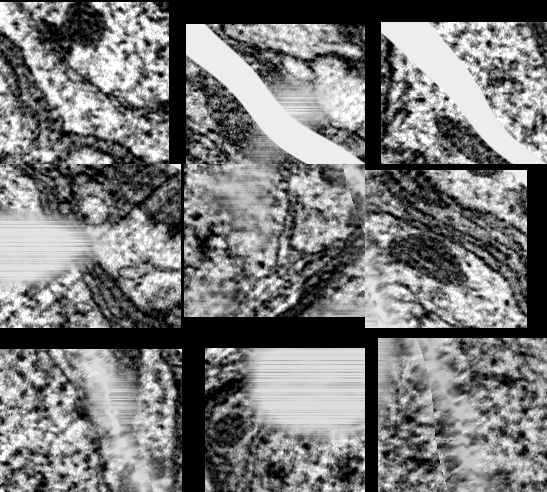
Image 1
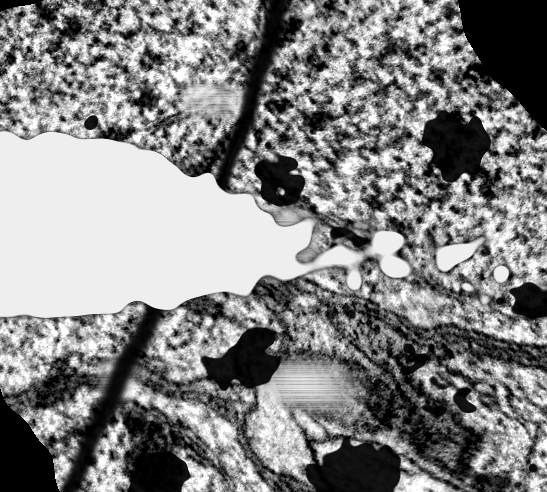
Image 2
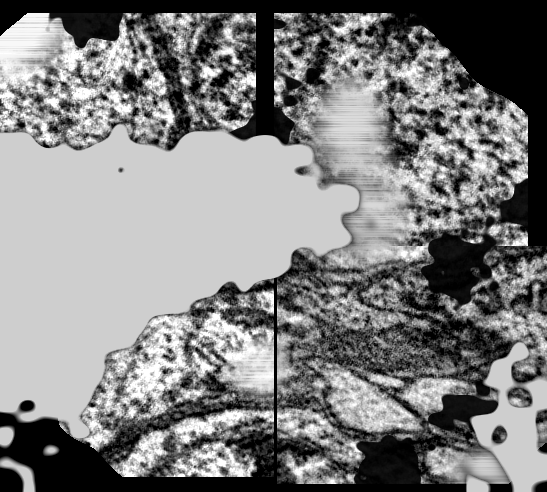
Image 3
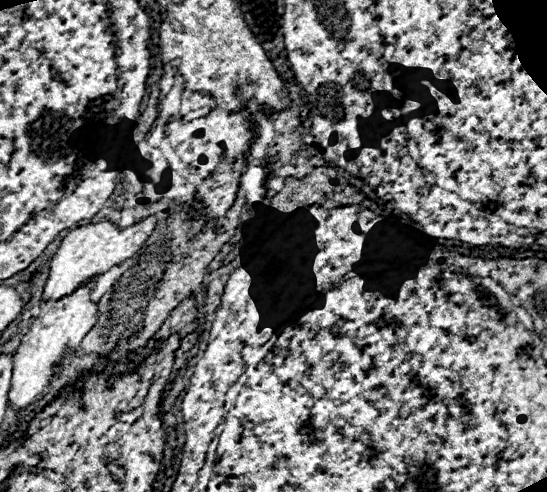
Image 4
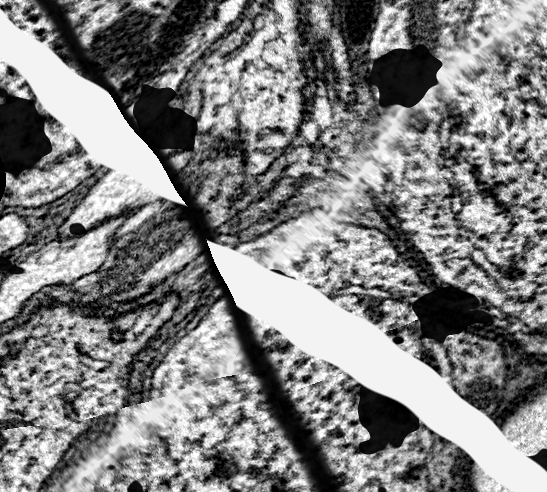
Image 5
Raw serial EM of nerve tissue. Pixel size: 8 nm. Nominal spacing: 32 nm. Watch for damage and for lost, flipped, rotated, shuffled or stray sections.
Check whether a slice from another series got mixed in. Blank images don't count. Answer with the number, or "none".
none

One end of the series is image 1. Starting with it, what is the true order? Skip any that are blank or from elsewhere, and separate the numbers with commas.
1, 2, 3, 4, 5

